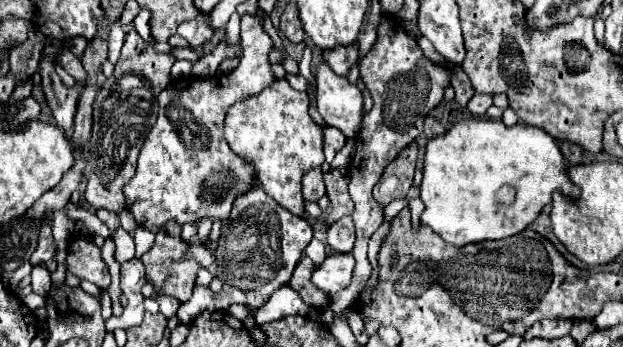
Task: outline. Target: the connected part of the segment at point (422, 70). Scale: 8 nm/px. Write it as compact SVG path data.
M390 17L382 19L374 47L364 59L358 61L358 65L360 65L360 75L372 93L374 107L364 115L362 131L358 135L360 139L358 137L354 139L356 147L354 147L354 155L348 167L350 197L356 205L352 213L352 221L356 225L356 243L352 249L356 267L354 267L352 285L330 297L330 309L334 313L342 313L348 305L352 305L358 299L360 289L366 287L366 281L372 273L368 257L366 257L368 239L384 221L384 207L372 197L374 185L380 181L388 163L394 161L398 153L422 133L428 111L434 109L442 101L444 89L450 85L450 73L434 65L430 59L426 59L418 43L398 25L396 19L390 19Z

